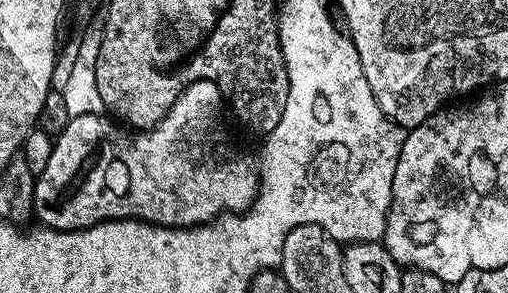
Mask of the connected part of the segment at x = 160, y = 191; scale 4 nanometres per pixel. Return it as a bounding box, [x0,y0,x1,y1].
[33,79,259,231]

